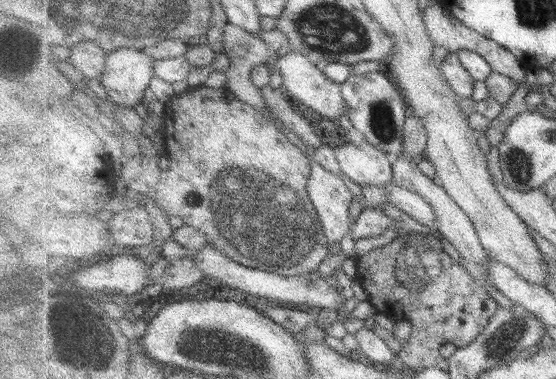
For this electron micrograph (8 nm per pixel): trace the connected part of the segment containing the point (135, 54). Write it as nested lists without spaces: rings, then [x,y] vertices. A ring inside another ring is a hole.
[[[140,47],[118,48],[114,53],[107,53],[107,60],[102,75],[98,78],[106,91],[106,97],[120,107],[142,106],[144,93],[154,79],[153,72],[156,60]]]

